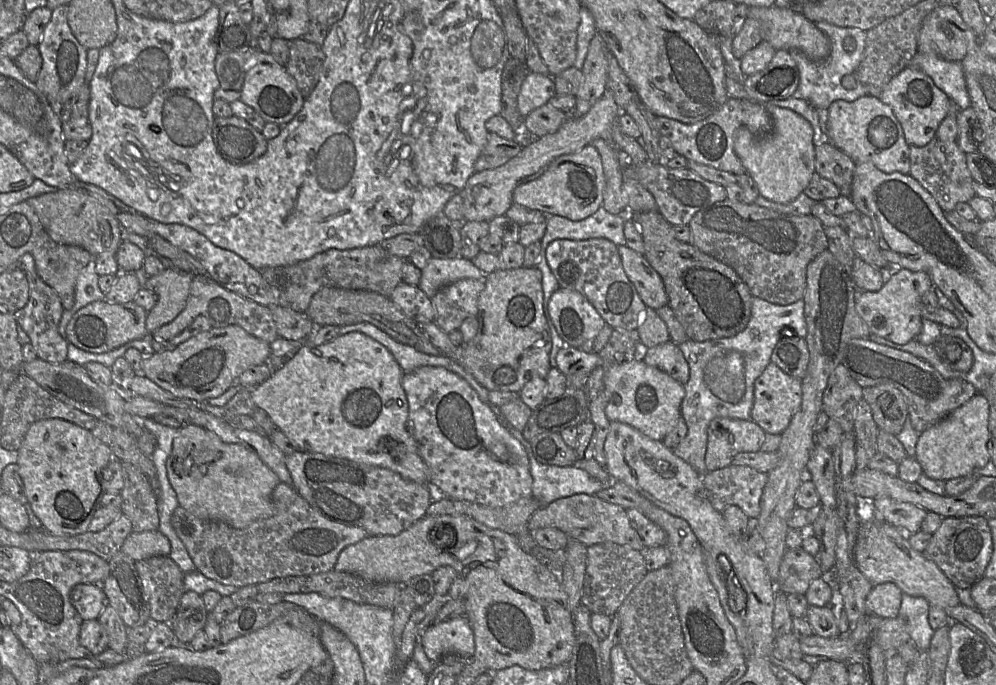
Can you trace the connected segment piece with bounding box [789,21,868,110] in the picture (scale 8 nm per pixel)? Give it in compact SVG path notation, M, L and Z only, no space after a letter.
M817 21L814 24L828 37L831 51L826 59L812 61L798 50L789 50L800 74L800 82L793 96L808 101L815 109L828 110L835 100L853 102L868 95L865 86L858 83L855 88L846 89L841 81L844 76L852 75L859 66L865 48L866 31L851 27L838 27L825 21Z

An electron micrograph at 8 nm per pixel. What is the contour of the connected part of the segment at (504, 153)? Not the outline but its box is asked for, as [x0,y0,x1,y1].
[475,132,524,171]

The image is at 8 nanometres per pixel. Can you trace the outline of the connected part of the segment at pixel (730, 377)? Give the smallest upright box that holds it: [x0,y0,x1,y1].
[673,296,806,477]

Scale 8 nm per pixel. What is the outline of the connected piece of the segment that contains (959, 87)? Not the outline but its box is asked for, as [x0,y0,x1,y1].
[909,53,971,110]

